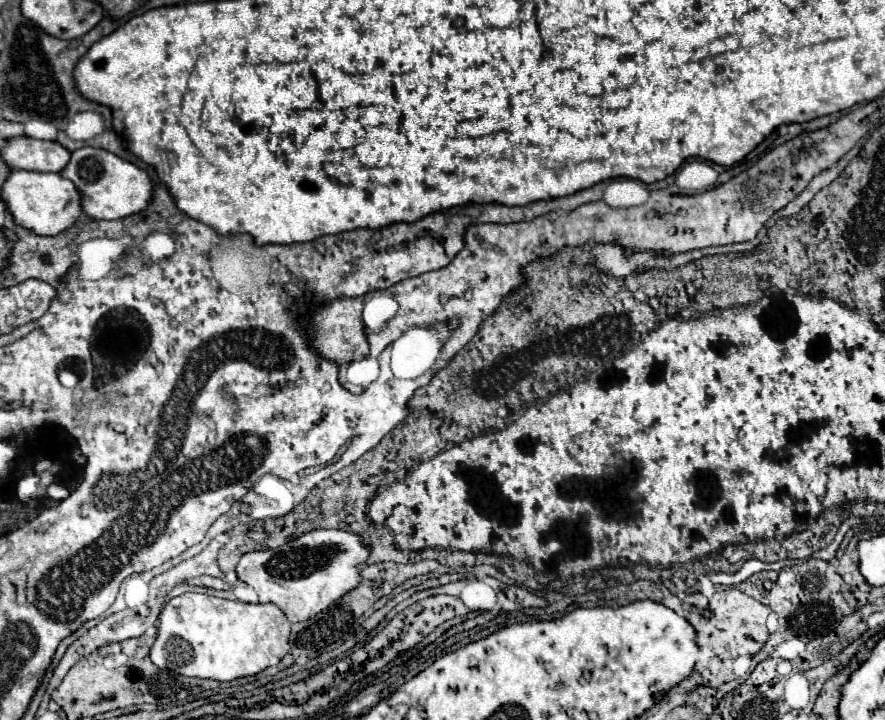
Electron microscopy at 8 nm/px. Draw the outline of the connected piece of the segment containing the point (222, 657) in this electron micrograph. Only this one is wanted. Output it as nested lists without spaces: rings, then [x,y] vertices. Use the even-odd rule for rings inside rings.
[[[187,592],[167,602],[159,614],[159,628],[155,644],[151,646],[151,662],[163,670],[193,678],[211,678],[219,682],[231,682],[241,676],[253,676],[269,666],[279,664],[279,660],[289,652],[289,620],[283,616],[275,604],[245,604],[215,598],[209,594]]]

